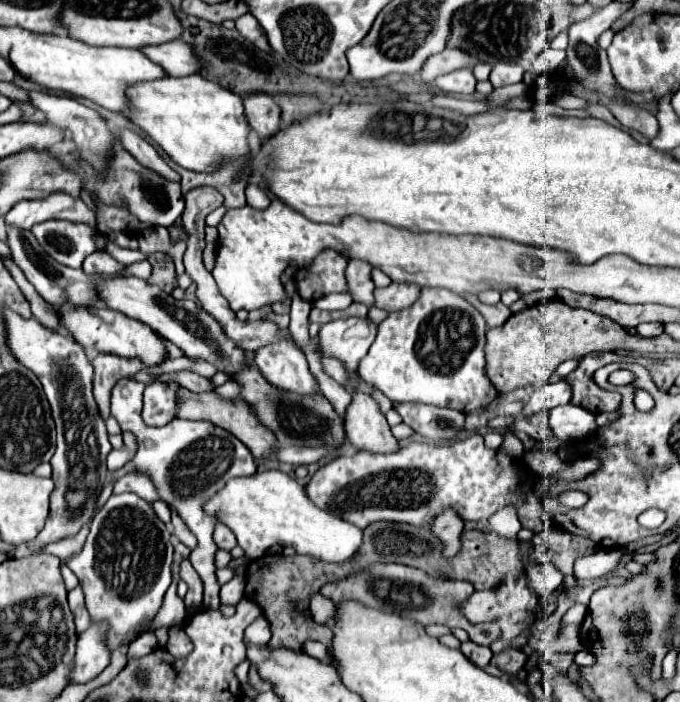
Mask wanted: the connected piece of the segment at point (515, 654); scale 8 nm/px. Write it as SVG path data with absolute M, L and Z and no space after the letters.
M501 651L491 659L491 663L497 665L507 675L517 675L525 666L525 661L527 655L523 651Z

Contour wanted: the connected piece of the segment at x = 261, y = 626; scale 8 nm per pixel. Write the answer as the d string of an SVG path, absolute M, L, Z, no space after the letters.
M257 617L247 629L245 629L245 641L249 643L257 643L257 645L263 645L263 643L269 643L271 639L271 631L269 631L269 625L265 621L265 617Z

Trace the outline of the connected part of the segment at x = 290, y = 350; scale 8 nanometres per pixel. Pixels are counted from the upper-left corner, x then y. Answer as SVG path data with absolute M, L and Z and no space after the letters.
M289 341L259 349L255 363L263 377L277 389L299 395L319 393L317 381L309 369L305 355Z

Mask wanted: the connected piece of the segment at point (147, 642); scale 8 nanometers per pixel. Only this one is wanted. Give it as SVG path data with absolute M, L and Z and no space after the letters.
M141 633L141 635L129 645L127 657L129 657L129 659L139 659L139 657L143 657L143 655L153 653L155 647L157 647L155 635L153 635L153 633Z

